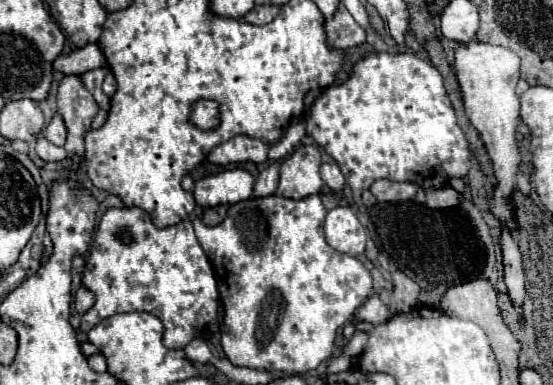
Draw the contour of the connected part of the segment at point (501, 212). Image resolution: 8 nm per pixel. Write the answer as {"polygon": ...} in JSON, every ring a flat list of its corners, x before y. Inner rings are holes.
{"polygon":[[470,41,468,45,460,45,456,51,456,77,462,89,462,99,466,107,466,115,470,123,478,129,480,139,486,147,486,153,492,161,496,185,490,193,490,211,494,217,508,229,518,231,516,221,516,205,512,203,514,193,518,191,518,173,520,173,520,161,522,155,516,145,516,127,518,127,518,113,520,113,520,101,516,95,516,83,520,79,520,57,514,55,506,47]]}

